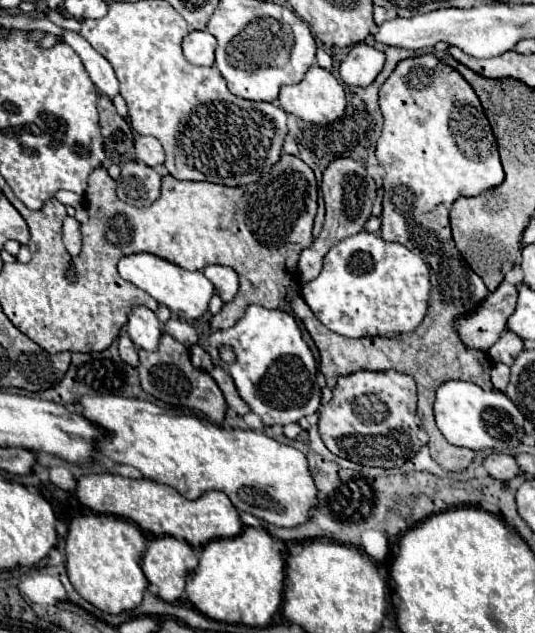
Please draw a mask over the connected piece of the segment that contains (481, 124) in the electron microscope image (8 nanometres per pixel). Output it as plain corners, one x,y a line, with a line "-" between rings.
420,55
420,57
410,57
404,59
396,65
392,75
384,81
380,87
380,111
384,115
384,127
382,135
376,143
376,157
380,165
384,167
384,211
382,211
382,229
380,235
384,241
400,241
406,245
410,251
420,253
420,257
428,263
430,267
430,301
428,301
428,313
422,319
422,323
410,331
410,333
400,333
396,337
362,337
362,339
350,339
342,337
338,333
332,333
328,327
324,327
318,317
308,309
306,301
296,295
290,303
294,315
304,323
308,329
312,341
316,343
320,351
320,373
326,377
326,383
330,389
336,387
336,377
338,375
350,375
356,371
388,371
394,369
398,373
410,375
416,385
418,385
418,417
420,417
420,427
428,433
430,441
430,455
432,459
448,471
464,471
472,459
474,451
466,447
456,447
444,441
444,435
440,429
436,429
434,417
432,417
432,397
436,389
450,379
466,379
470,383
476,383
484,391
492,389
490,383
490,369
492,361
490,357
480,351
480,349
470,349
460,341
460,335
454,327
454,321
470,315
476,311
476,307
488,297
488,289
484,281
468,267
464,257
454,245
452,233
450,233
450,219
448,211
450,205
458,197
468,197
468,195
480,195
486,189
498,187
504,181
504,170
500,161
496,137
492,135
490,123
484,115
484,109
480,105
478,95
470,87
470,83
450,65
440,61
436,55

